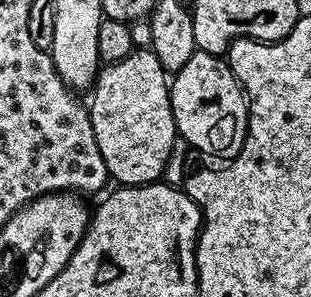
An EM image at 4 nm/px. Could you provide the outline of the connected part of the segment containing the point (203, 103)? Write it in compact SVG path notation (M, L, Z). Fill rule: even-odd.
M196 49L193 57L181 65L179 71L174 72L169 83L171 89L171 112L175 118L176 132L187 143L192 143L204 156L216 155L216 160L230 161L241 149L241 145L247 136L247 97L243 93L239 82L235 80L235 74L231 68L218 55L210 55L207 51Z

